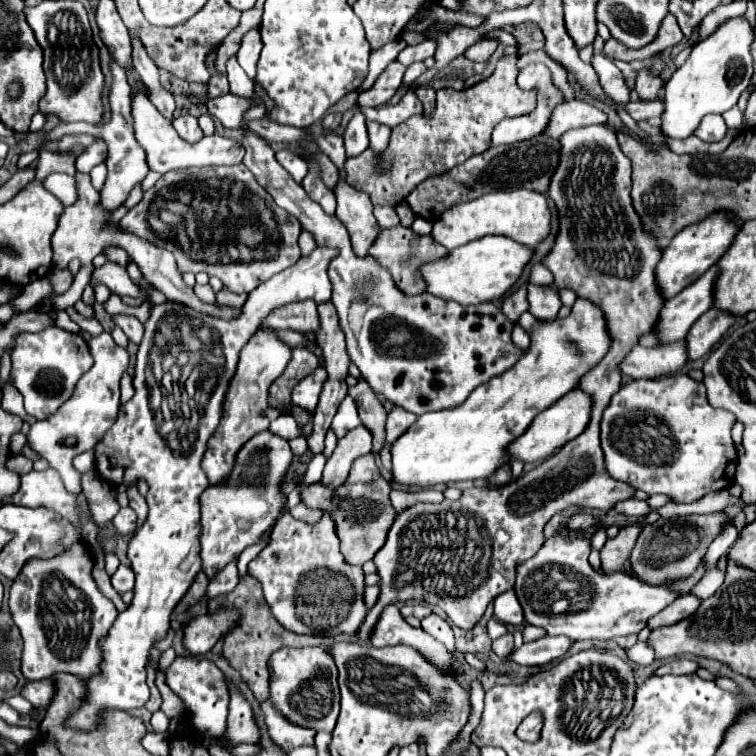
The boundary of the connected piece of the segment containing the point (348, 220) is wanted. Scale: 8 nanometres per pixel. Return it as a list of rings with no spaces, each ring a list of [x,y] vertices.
[[[339,183],[335,187],[337,195],[337,219],[347,227],[351,237],[351,247],[357,257],[367,257],[369,247],[375,243],[381,227],[373,215],[373,205],[367,193]]]

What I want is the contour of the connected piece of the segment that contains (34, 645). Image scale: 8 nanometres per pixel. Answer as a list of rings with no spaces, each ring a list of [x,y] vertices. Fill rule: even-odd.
[[[77,543],[67,551],[67,555],[27,563],[27,567],[17,575],[11,587],[9,607],[23,641],[29,643],[29,649],[23,649],[25,653],[21,657],[21,671],[27,679],[37,681],[55,673],[71,673],[81,679],[99,675],[103,663],[99,641],[113,625],[117,609],[97,589],[91,577],[91,567],[93,559],[89,557],[89,549]]]

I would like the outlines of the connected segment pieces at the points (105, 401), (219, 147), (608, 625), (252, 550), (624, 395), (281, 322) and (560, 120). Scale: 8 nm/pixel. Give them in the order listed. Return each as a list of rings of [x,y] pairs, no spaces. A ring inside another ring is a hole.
[[[101,333],[93,337],[89,341],[89,349],[95,359],[95,365],[91,367],[91,371],[81,377],[71,399],[63,403],[63,407],[59,407],[59,411],[51,415],[51,419],[37,421],[35,425],[31,425],[29,437],[27,437],[29,445],[39,455],[43,455],[53,469],[59,471],[71,495],[83,493],[81,475],[75,471],[71,461],[75,455],[93,449],[99,443],[99,439],[105,435],[105,431],[115,423],[117,413],[119,413],[119,381],[127,373],[127,367],[129,367],[127,349],[119,347],[113,341],[111,333]]]
[[[138,94],[132,104],[133,127],[135,127],[135,139],[147,153],[147,163],[157,173],[167,173],[173,169],[185,169],[185,167],[207,167],[207,165],[239,165],[243,161],[243,147],[227,137],[211,135],[203,137],[197,143],[183,141],[177,131],[173,129],[171,121],[167,121],[150,100],[143,94]]]
[[[577,513],[571,517],[567,527],[583,529],[587,533],[587,539],[565,541],[561,535],[555,535],[545,541],[545,545],[531,561],[517,567],[515,593],[529,625],[539,625],[549,635],[565,635],[573,641],[609,641],[621,635],[639,633],[643,627],[647,627],[647,621],[653,615],[657,615],[683,595],[681,591],[673,591],[669,587],[651,587],[639,583],[639,579],[625,573],[595,573],[587,561],[587,555],[589,539],[599,527],[597,519],[585,513]]]
[[[272,529],[264,533],[261,541],[255,545],[247,547],[239,556],[237,568],[239,575],[245,575],[247,573],[247,566],[251,560],[253,560],[257,555],[266,547],[270,540],[270,534]]]
[[[685,373],[667,375],[667,377],[659,377],[659,379],[637,379],[637,381],[631,381],[627,385],[623,385],[611,397],[611,403],[603,411],[603,419],[601,419],[601,447],[603,447],[603,453],[605,453],[607,471],[609,471],[609,475],[613,479],[631,483],[635,489],[641,489],[641,491],[645,491],[649,495],[653,495],[653,493],[665,493],[665,495],[671,495],[677,503],[693,503],[693,501],[701,499],[705,493],[709,493],[709,491],[721,491],[721,489],[725,489],[733,481],[735,467],[737,467],[737,451],[735,451],[735,445],[733,445],[733,439],[731,439],[731,427],[733,427],[733,423],[735,423],[735,415],[731,415],[729,411],[711,407],[707,403],[705,385],[699,383],[699,381],[693,381]]]
[[[299,301],[287,307],[279,307],[265,319],[265,325],[273,329],[291,329],[299,333],[317,333],[319,329],[317,303]]]
[[[573,99],[573,101],[561,103],[559,107],[555,107],[545,135],[559,139],[569,129],[579,129],[579,127],[587,127],[587,125],[597,125],[597,123],[607,123],[607,115],[601,109],[589,105],[581,99]]]

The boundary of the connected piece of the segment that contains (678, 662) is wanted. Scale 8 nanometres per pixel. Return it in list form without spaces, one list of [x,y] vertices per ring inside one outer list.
[[[671,659],[667,661],[663,667],[659,667],[655,671],[655,675],[667,675],[667,673],[695,673],[701,665],[691,661],[691,659]]]

